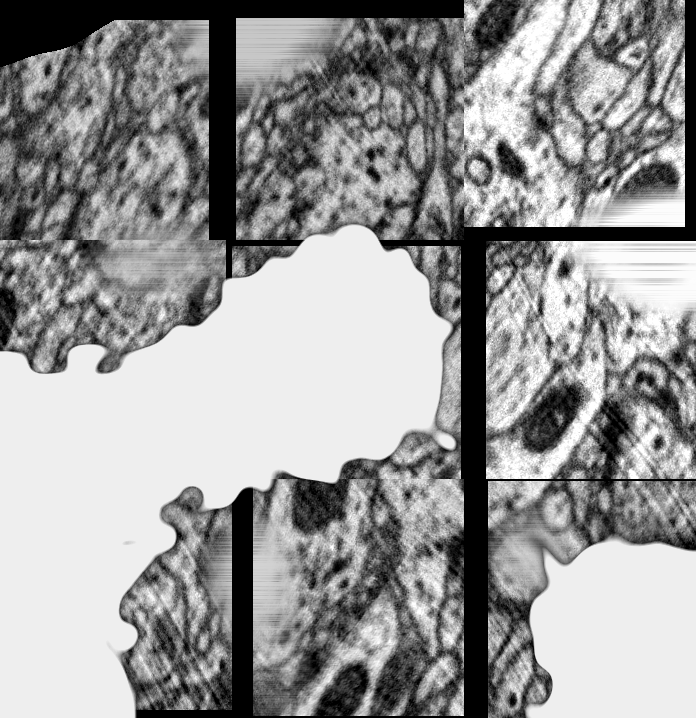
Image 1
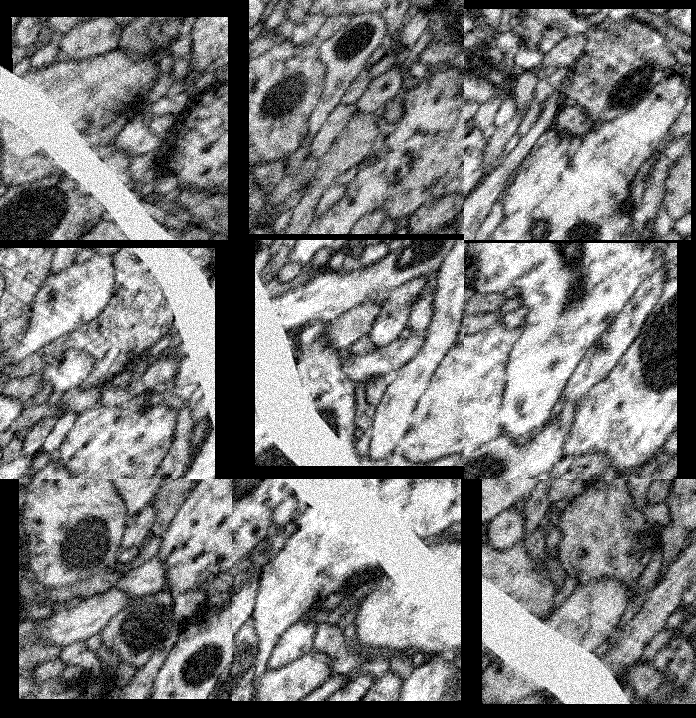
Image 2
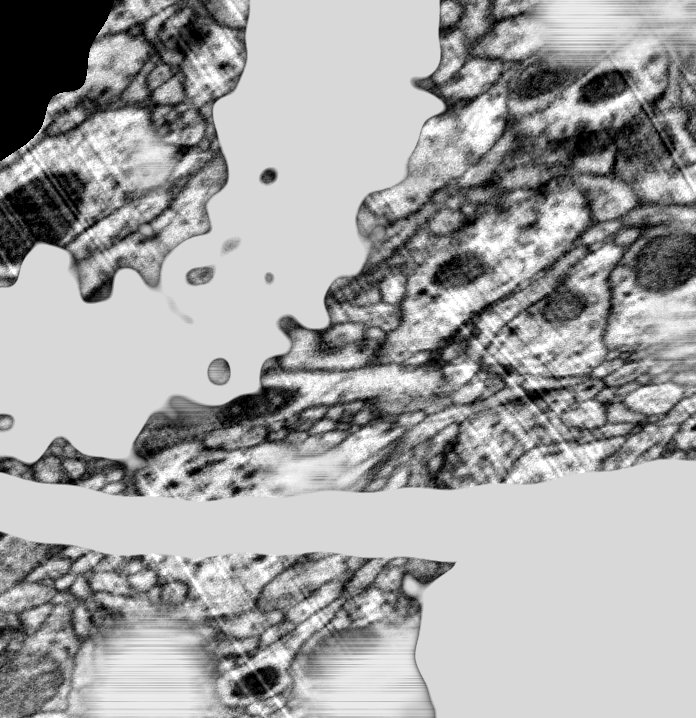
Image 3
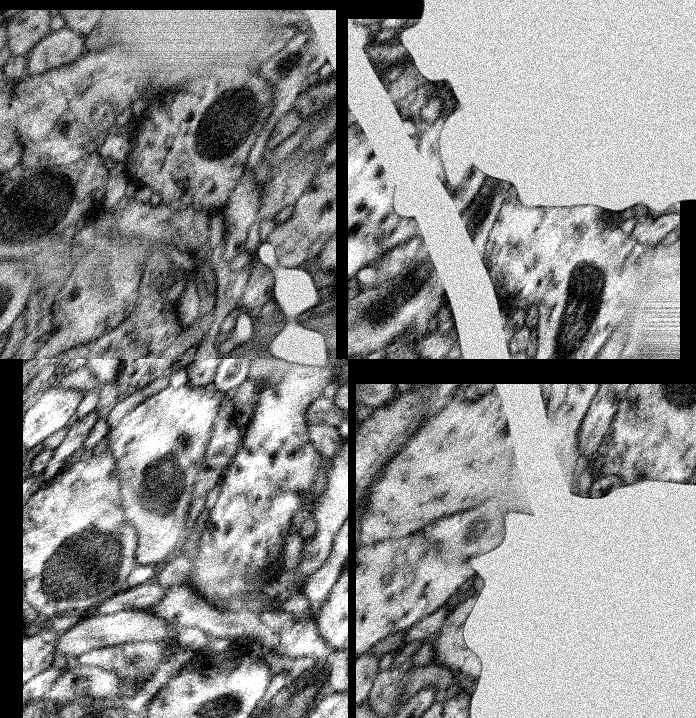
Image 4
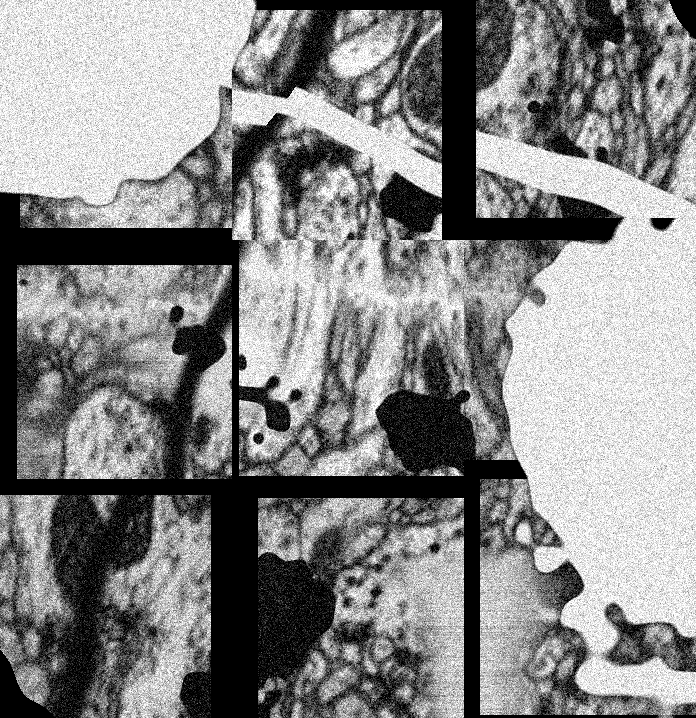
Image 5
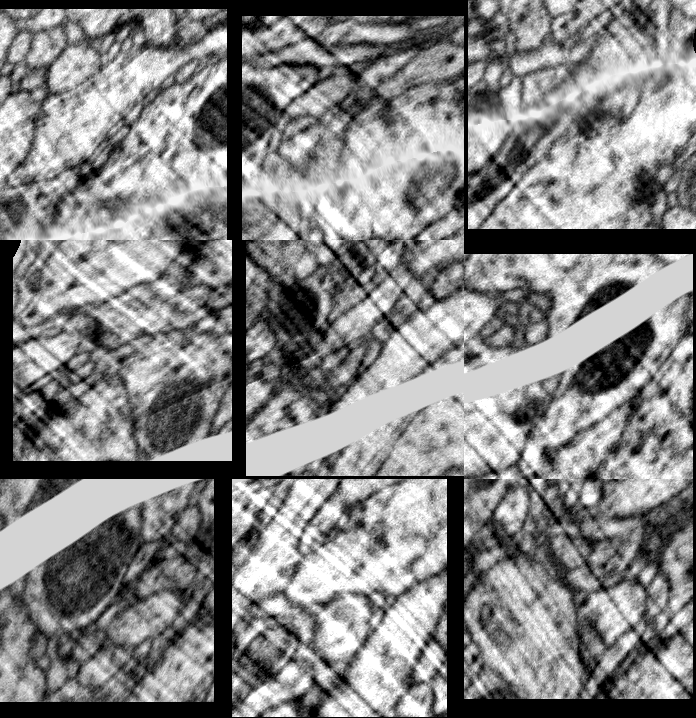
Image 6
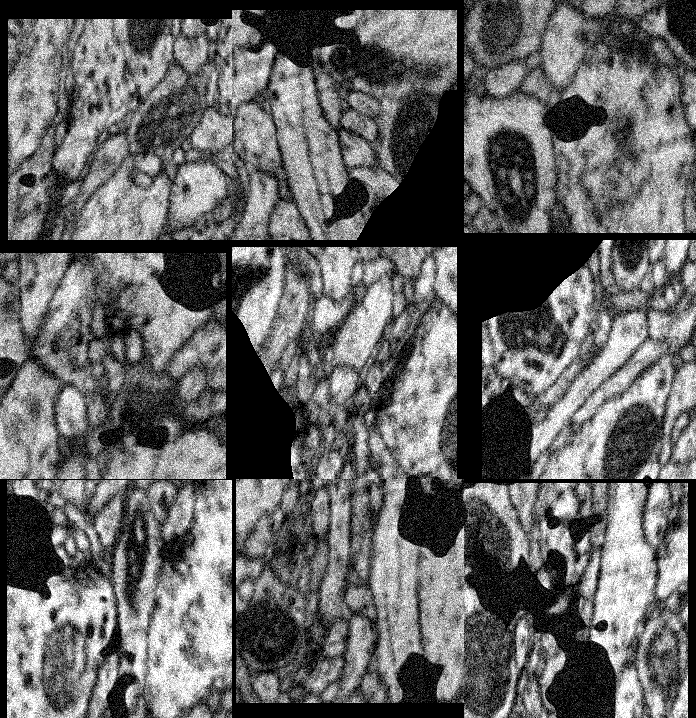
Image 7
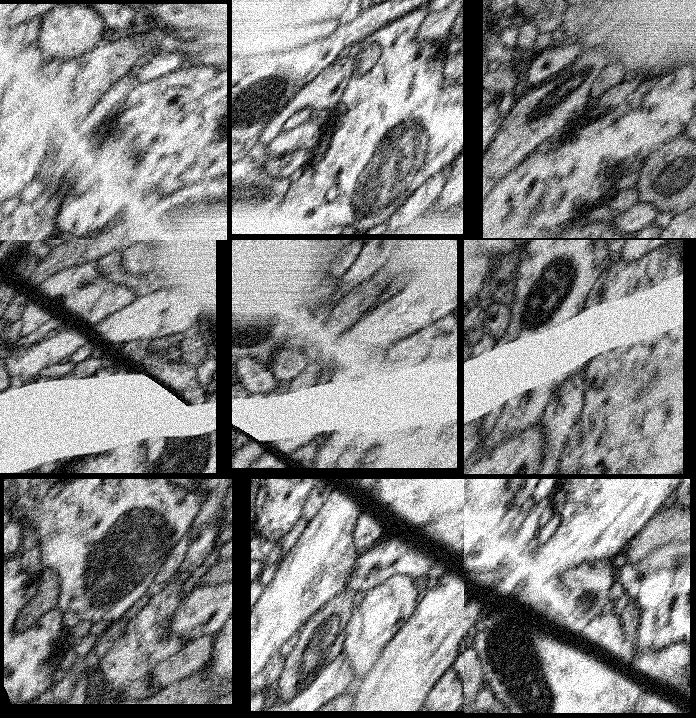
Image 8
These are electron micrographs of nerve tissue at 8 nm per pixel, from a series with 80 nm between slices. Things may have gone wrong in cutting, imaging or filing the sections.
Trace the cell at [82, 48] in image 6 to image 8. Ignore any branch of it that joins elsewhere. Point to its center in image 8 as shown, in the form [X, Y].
[72, 31]

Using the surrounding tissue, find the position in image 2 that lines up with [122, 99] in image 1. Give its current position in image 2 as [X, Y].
[271, 14]

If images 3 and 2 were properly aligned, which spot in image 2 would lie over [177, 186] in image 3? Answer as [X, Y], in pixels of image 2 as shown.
[553, 422]

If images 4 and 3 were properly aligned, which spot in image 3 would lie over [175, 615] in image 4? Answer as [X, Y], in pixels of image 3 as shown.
[606, 190]

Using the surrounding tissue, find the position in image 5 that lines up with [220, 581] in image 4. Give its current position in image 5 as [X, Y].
[326, 148]

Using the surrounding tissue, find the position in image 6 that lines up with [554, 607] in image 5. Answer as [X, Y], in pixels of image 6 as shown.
[258, 85]

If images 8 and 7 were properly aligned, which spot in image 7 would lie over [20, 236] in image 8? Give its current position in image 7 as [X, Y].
[26, 198]

